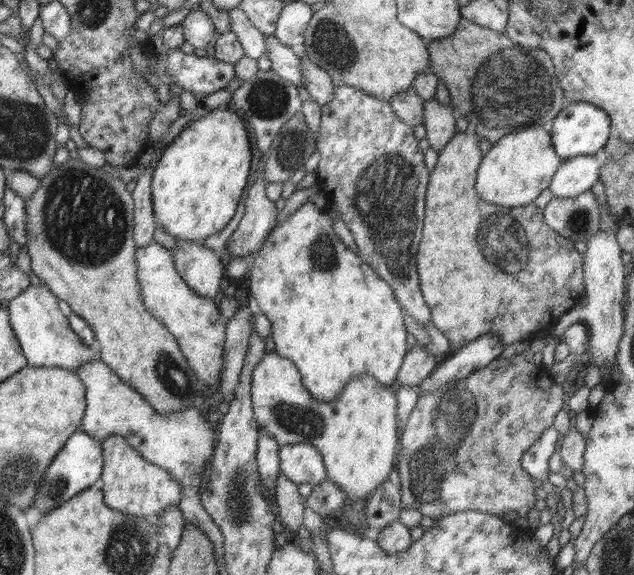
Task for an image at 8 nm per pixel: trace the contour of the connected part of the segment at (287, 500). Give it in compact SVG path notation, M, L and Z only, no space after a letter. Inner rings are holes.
M285 476L277 477L275 487L276 501L280 509L281 524L286 530L298 531L304 526L304 509L303 499L298 493L298 485L290 486L289 479Z

